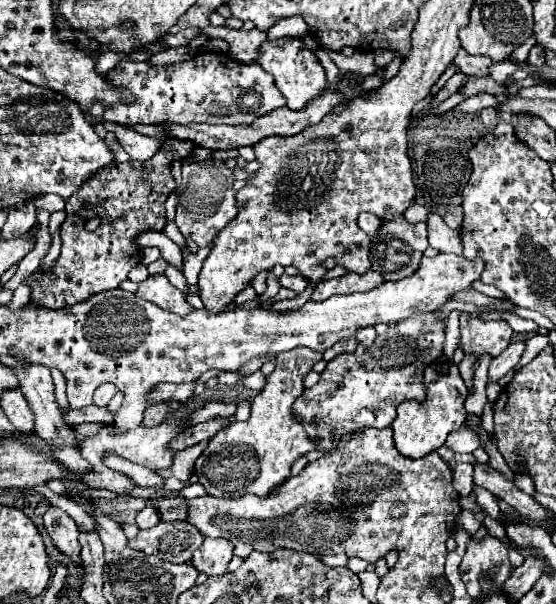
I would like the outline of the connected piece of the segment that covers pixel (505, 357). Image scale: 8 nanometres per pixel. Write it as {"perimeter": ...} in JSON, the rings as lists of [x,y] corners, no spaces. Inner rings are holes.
{"perimeter":[[[512,341],[506,351],[502,351],[498,357],[494,357],[490,369],[488,369],[488,381],[498,381],[500,377],[504,377],[522,357],[526,349],[526,343],[524,341]]]}

